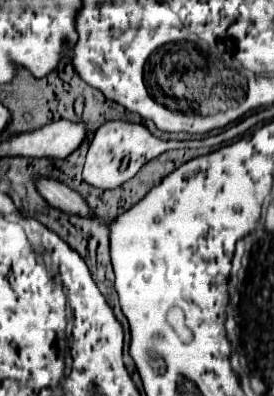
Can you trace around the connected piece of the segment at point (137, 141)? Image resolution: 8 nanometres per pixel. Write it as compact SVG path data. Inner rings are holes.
M109 121L101 125L89 145L85 169L83 169L83 181L97 189L115 189L123 185L127 179L131 179L145 163L159 157L161 153L169 149L179 147L191 147L191 141L161 141L157 139L145 125L141 123L127 123L127 121Z

